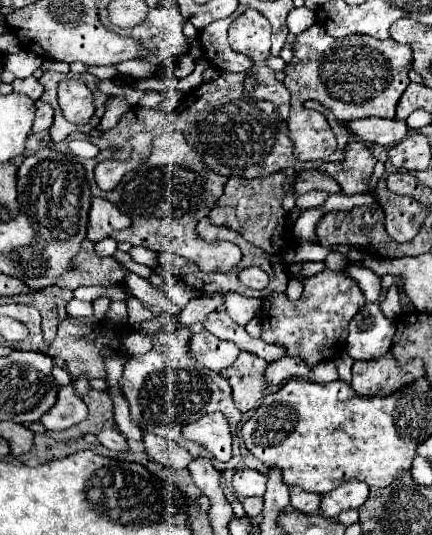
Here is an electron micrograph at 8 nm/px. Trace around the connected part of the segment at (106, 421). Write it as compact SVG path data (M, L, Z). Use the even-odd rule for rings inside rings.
M90 390L84 396L84 402L88 406L88 418L82 420L80 424L62 430L62 432L46 432L48 436L52 436L54 440L76 440L82 434L90 432L90 434L98 434L104 428L112 428L114 426L114 418L112 418L112 400L106 392L98 392L98 390Z

